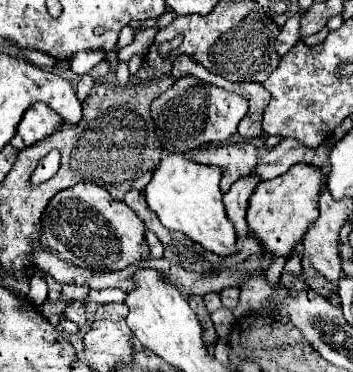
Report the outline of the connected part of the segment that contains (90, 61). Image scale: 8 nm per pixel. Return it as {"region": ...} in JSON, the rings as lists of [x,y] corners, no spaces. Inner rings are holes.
{"region":[[[78,52],[76,56],[72,56],[72,70],[80,76],[84,72],[88,72],[90,68],[94,68],[98,62],[104,60],[104,52]]]}

